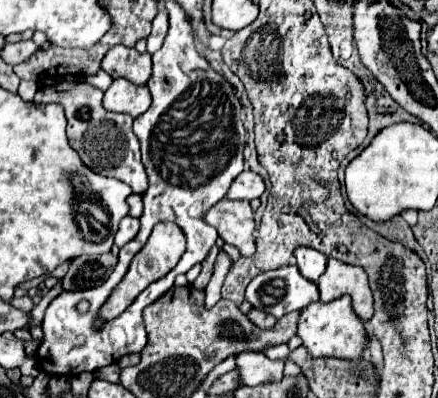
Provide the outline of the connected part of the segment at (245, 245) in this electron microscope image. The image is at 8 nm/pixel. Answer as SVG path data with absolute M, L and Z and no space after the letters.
M227 200L217 202L207 214L205 220L217 228L223 242L229 242L239 248L241 256L251 256L255 250L255 222L253 210L247 200Z

